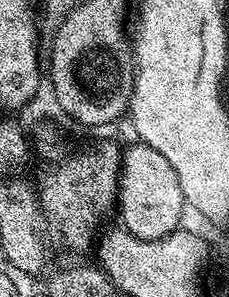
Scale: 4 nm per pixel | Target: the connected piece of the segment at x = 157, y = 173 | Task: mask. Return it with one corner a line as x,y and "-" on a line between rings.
143,144
135,145
129,150
127,147
122,154
118,218
120,214
121,220
124,221
121,222
123,229
129,230
134,236
138,236
142,240
158,240
168,234
173,234
181,225
180,217
183,216
184,210
186,211
182,184
178,184
178,172
174,172
174,168
170,168
170,164
166,160
166,156
162,156
162,152

